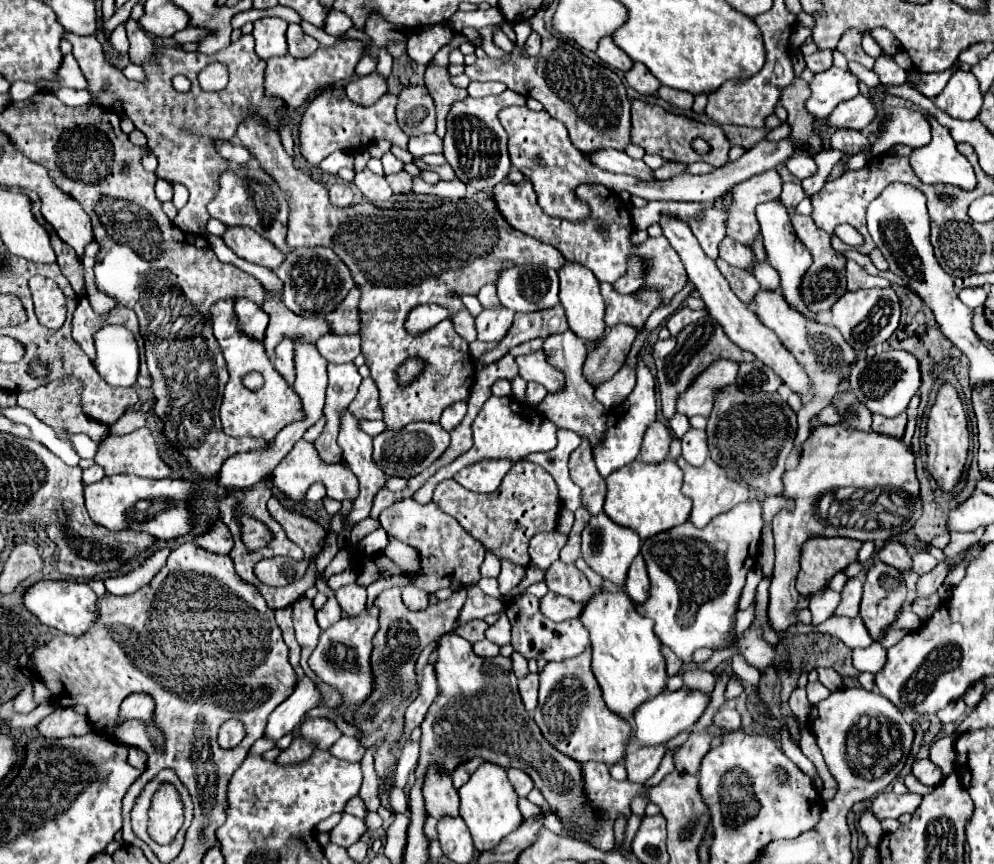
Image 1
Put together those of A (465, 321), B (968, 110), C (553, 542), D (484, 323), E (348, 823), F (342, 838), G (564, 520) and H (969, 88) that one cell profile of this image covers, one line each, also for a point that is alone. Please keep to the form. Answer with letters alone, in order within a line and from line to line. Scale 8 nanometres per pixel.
A
B H
C
D
E F
G

